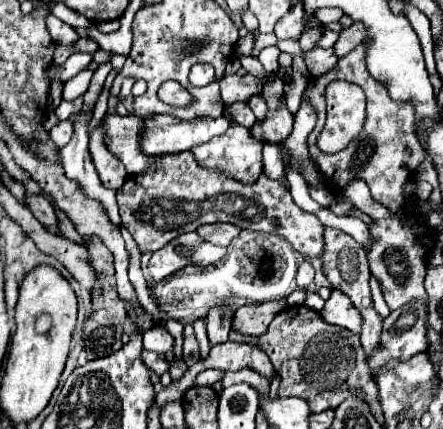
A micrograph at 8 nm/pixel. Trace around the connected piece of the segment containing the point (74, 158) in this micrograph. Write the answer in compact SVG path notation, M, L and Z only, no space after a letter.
M76 113L70 117L72 125L74 125L74 137L70 139L70 143L66 147L62 147L58 151L58 163L62 165L66 177L70 177L72 181L76 181L80 185L82 191L86 191L86 197L98 201L104 209L104 213L108 213L110 223L120 229L122 221L118 215L118 205L116 205L116 193L112 189L106 189L100 179L98 173L94 169L92 157L88 153L88 123L90 117L84 113Z

